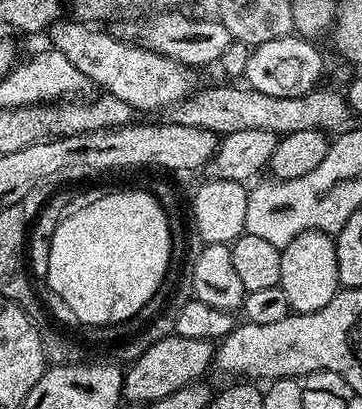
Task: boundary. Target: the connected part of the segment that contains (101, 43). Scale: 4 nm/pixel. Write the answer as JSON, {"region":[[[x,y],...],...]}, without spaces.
{"region":[[[63,18],[48,27],[47,35],[51,40],[50,45],[69,59],[94,85],[104,86],[102,89],[108,95],[121,98],[133,110],[159,107],[168,109],[187,99],[193,88],[193,72],[186,64],[138,43],[126,44],[105,32],[90,28],[84,21]]]}

